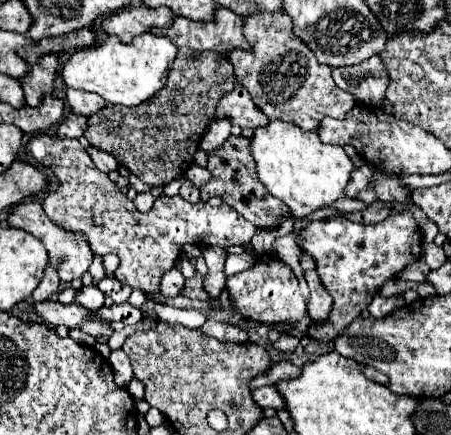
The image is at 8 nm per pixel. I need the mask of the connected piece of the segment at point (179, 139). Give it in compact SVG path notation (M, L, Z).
M179 48L169 80L161 92L133 108L105 106L87 120L85 138L91 146L109 152L117 162L129 168L149 186L167 184L193 166L199 142L213 122L213 108L221 94L235 86L233 66L219 52L197 52Z

